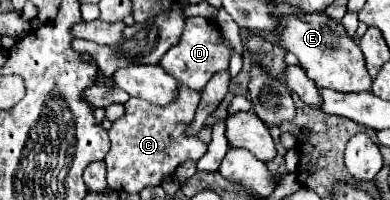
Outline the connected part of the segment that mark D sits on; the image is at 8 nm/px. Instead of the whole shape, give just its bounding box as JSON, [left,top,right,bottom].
[160,17,230,91]

